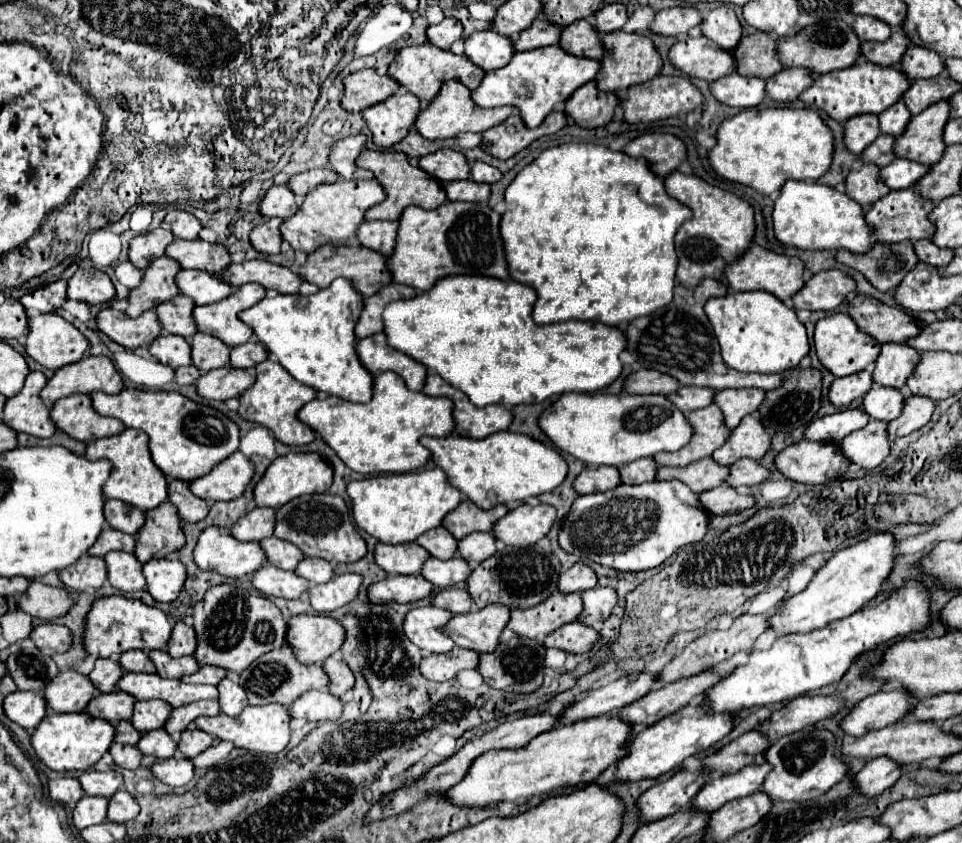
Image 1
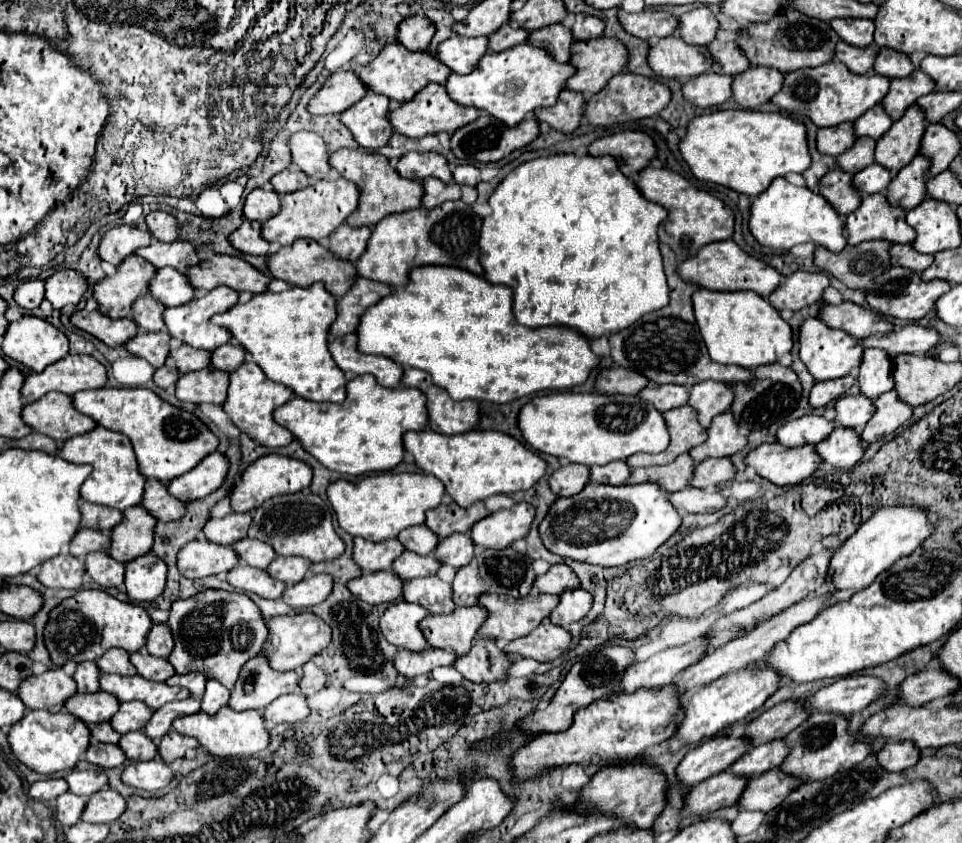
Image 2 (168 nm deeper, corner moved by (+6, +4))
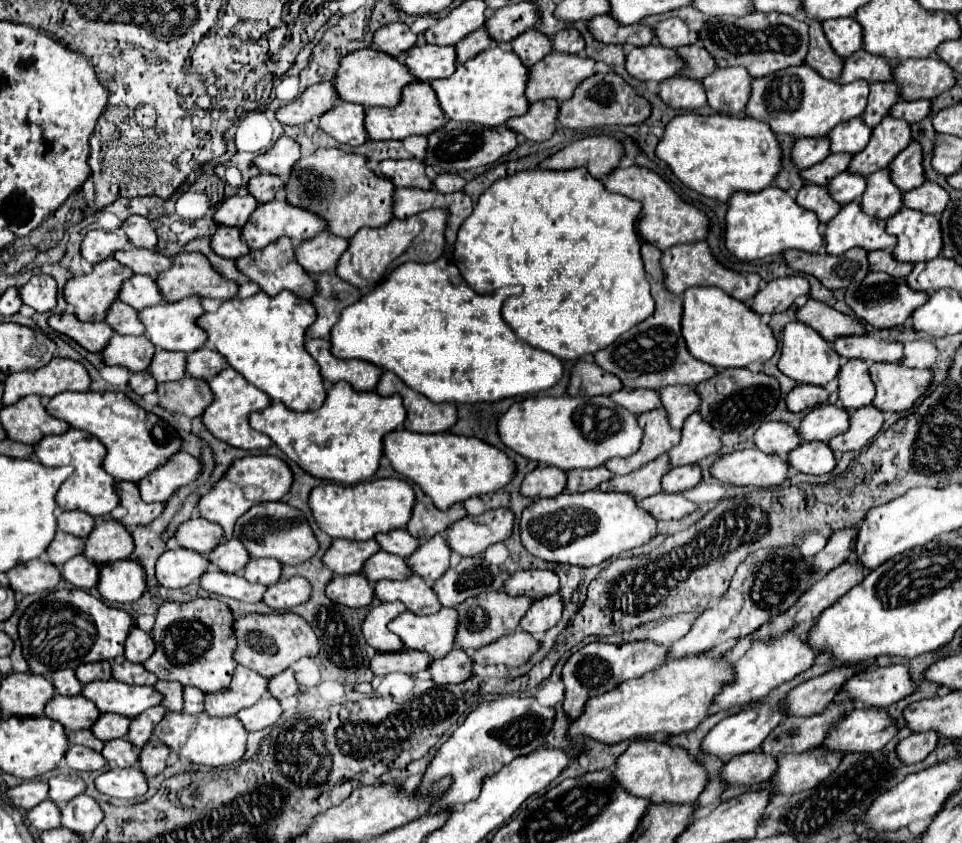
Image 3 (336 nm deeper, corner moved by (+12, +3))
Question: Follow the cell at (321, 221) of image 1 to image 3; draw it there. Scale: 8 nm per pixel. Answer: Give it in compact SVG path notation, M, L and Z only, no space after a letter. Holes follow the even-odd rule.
M272 200L272 202L260 204L254 210L254 214L248 220L248 224L242 226L242 236L250 244L250 250L260 250L260 248L266 248L270 242L274 242L274 240L278 240L282 236L288 236L296 244L300 244L304 240L314 238L316 234L320 234L324 230L326 230L326 222L322 220L322 216L318 216L318 214L314 214L310 210L286 204L286 200Z

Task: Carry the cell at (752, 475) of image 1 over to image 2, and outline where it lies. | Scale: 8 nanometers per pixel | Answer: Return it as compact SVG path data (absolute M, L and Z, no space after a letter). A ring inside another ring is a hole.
M722 457L722 459L706 459L706 461L696 465L694 479L690 481L690 485L698 487L698 489L724 485L734 477L734 473L736 473L736 469L730 463L730 459L726 459L726 457Z

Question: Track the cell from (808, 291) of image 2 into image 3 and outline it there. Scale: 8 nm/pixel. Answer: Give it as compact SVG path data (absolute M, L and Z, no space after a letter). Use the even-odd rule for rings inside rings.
M788 276L788 278L776 278L768 282L752 302L752 310L758 314L776 314L786 312L798 296L804 296L810 292L810 284L804 276Z

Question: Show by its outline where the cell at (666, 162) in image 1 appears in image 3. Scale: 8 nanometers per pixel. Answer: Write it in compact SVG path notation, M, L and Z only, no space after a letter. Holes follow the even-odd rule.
M586 136L576 140L544 160L540 166L550 170L570 170L570 168L588 168L590 174L598 180L606 180L612 170L618 168L624 156L624 146L614 136Z

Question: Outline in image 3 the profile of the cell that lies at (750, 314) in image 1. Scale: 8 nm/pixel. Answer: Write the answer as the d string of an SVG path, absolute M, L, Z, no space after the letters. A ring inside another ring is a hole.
M694 286L682 294L684 316L682 316L682 336L688 344L688 352L714 368L746 368L750 364L764 364L770 360L778 342L768 324L740 300L734 300L724 290L716 286Z

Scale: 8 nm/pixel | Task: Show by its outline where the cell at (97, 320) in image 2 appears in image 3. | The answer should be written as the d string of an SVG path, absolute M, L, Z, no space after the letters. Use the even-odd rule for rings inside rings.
M52 314L48 324L90 352L102 352L114 334L106 322L82 322L74 314Z

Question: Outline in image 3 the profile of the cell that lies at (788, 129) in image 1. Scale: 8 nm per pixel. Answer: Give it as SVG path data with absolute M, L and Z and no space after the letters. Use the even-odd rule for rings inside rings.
M694 112L674 116L656 146L656 156L664 160L690 190L718 198L720 202L728 202L736 192L760 192L768 188L782 170L782 146L776 134L768 124L748 116L702 116Z

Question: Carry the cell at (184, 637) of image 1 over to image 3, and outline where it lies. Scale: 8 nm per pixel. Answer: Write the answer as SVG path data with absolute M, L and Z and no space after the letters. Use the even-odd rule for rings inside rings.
M138 626L132 628L130 636L128 636L128 642L126 642L126 650L124 650L124 656L136 664L144 664L152 652L156 650L156 644L154 644L154 638L152 634L140 630Z

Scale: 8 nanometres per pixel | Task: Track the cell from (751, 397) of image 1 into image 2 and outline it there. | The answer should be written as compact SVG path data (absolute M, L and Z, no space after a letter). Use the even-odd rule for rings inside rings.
M702 381L692 385L688 391L688 405L696 409L698 423L702 423L702 427L708 427L714 415L728 411L734 399L730 387L718 381Z

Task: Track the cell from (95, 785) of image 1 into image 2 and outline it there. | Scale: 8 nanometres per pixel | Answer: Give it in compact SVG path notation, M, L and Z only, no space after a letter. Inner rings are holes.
M86 769L86 771L72 771L66 775L68 791L74 795L90 797L92 793L104 789L108 785L108 777L102 769Z

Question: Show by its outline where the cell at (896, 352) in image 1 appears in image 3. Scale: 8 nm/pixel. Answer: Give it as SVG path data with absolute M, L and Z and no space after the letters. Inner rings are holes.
M848 360L838 374L840 398L846 410L856 410L860 406L872 404L876 388L868 376L868 364L864 360Z

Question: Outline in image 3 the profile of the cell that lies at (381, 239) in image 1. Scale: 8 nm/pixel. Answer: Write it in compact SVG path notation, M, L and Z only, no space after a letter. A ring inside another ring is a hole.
M324 230L316 238L306 240L296 248L296 260L304 266L304 270L312 274L334 272L346 248L348 248L348 240Z

